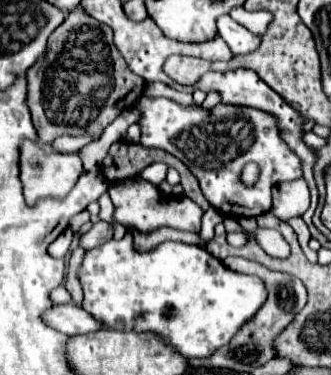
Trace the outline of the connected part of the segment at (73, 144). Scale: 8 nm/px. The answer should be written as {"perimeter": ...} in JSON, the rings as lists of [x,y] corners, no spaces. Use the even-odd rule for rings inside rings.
{"perimeter":[[[82,134],[78,138],[74,136],[60,136],[52,142],[52,150],[58,150],[62,154],[72,154],[72,152],[78,152],[82,146],[86,146],[88,142],[92,142],[92,138],[88,134]]]}

